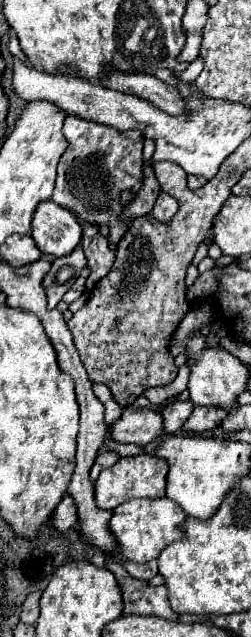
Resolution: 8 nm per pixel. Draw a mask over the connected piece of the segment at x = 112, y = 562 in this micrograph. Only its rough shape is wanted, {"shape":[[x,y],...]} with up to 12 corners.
{"shape":[[104,556],[122,586],[124,616],[176,620],[166,586],[132,578],[116,556]]}

